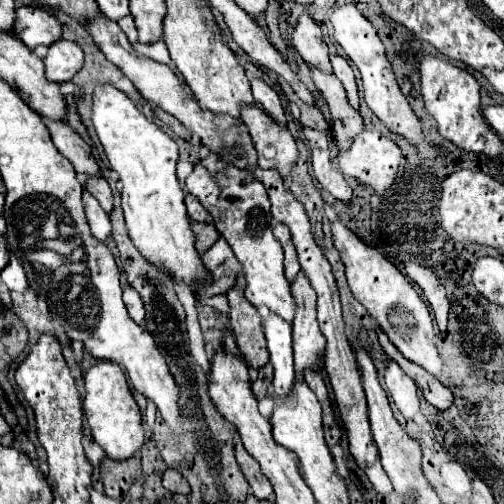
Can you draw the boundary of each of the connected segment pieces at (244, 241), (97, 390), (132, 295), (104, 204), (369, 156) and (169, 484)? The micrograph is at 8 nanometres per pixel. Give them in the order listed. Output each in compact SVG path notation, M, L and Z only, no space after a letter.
M215 154L205 160L199 160L185 182L189 194L199 198L205 210L213 216L219 234L229 242L237 260L243 264L243 272L247 278L245 298L255 308L269 308L285 322L293 324L295 318L295 298L291 296L289 282L283 274L283 248L279 240L271 232L271 210L269 198L259 180L255 180L249 172L235 168L229 162L223 162Z
M99 362L85 372L85 414L93 438L103 446L109 458L127 460L145 442L145 430L141 426L139 406L129 390L125 372L115 362Z
M125 288L125 290L123 290L123 302L125 302L125 306L127 306L129 316L139 324L139 322L143 320L143 314L145 314L139 292L135 292L133 288Z
M87 178L85 186L87 186L87 190L99 200L101 208L103 208L107 214L111 214L111 210L113 210L113 194L111 194L111 188L109 188L107 180L105 180L105 178Z
M365 130L353 140L353 146L351 146L349 152L339 154L339 172L347 178L353 178L361 184L371 186L375 190L375 194L383 196L395 182L397 168L399 168L399 158L401 158L401 150L393 140L381 136L379 132Z
M167 468L165 470L165 474L163 474L163 486L169 490L169 492L173 492L173 494L189 494L189 484L187 484L187 480L181 476L181 472L177 472L177 470L171 470L171 468Z

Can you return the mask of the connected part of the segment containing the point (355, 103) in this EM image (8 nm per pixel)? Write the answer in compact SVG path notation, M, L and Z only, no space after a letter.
M333 54L331 56L331 64L333 64L333 74L341 80L341 84L345 86L347 90L347 96L349 96L349 104L359 110L359 96L357 96L357 82L355 82L355 74L351 70L351 66L347 64L347 60L339 54Z

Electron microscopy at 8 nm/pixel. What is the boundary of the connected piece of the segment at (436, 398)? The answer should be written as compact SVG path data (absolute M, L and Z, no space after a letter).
M379 332L379 342L381 342L383 350L387 352L387 356L393 358L393 360L401 366L401 370L403 370L409 378L415 380L417 388L421 390L421 394L425 396L425 400L427 400L429 404L433 404L433 406L439 408L439 410L447 410L447 408L453 404L453 394L451 394L451 390L449 390L447 386L443 386L435 376L431 376L431 374L429 374L427 370L423 370L421 366L409 362L409 360L389 342L389 338L387 338L385 332Z

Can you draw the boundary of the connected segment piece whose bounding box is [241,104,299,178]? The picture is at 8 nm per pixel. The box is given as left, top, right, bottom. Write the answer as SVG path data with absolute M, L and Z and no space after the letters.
M257 104L241 106L241 120L249 126L255 140L261 168L275 168L283 178L287 178L293 160L297 160L297 144L287 130L287 126L277 124L265 114Z

